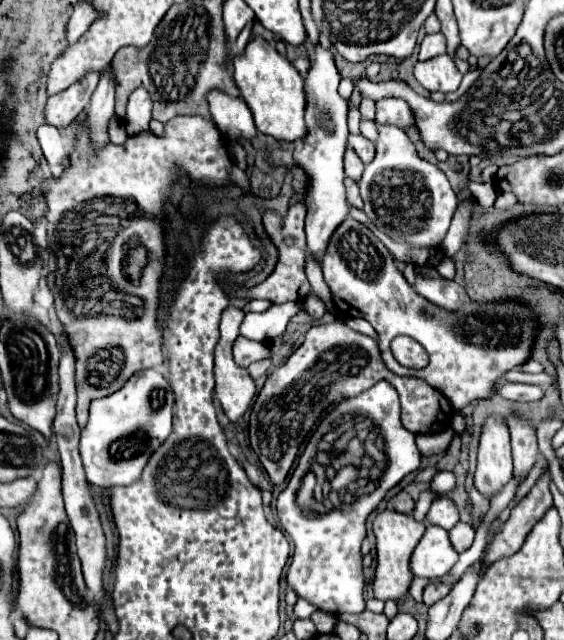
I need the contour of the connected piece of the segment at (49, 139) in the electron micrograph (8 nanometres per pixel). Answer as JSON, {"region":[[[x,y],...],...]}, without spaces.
{"region":[[[42,124],[38,128],[38,142],[42,146],[42,152],[46,156],[46,160],[52,164],[58,164],[66,158],[66,148],[64,148],[64,140],[58,128],[50,126],[50,124]]]}

